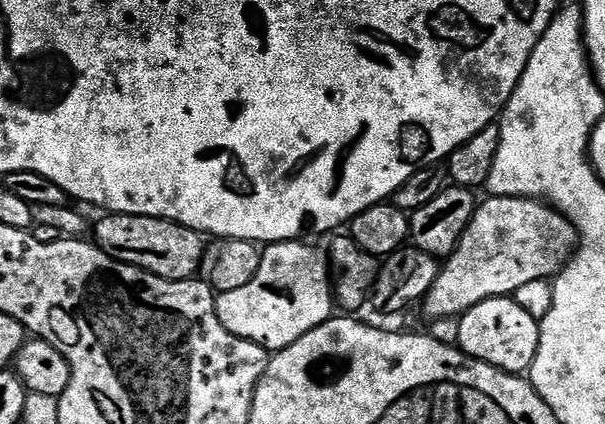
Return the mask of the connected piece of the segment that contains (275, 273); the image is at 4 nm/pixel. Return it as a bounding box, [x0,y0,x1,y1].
[216,240,335,352]

